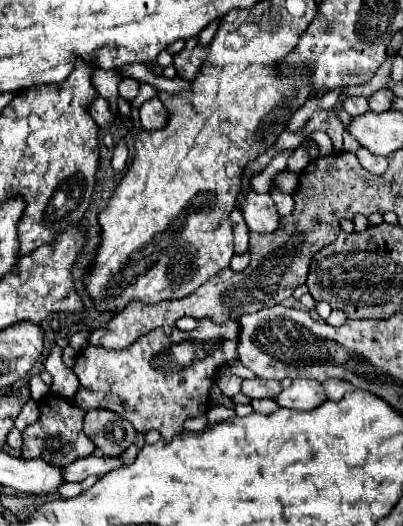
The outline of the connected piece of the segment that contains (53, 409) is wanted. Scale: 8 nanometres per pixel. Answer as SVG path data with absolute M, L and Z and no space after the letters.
M44 396L40 400L40 418L28 426L22 432L22 458L34 460L42 458L44 462L52 466L66 466L68 462L74 462L78 458L90 456L96 446L92 446L92 440L82 432L82 420L84 420L84 410L80 410L76 404L70 400L58 398L58 396Z

